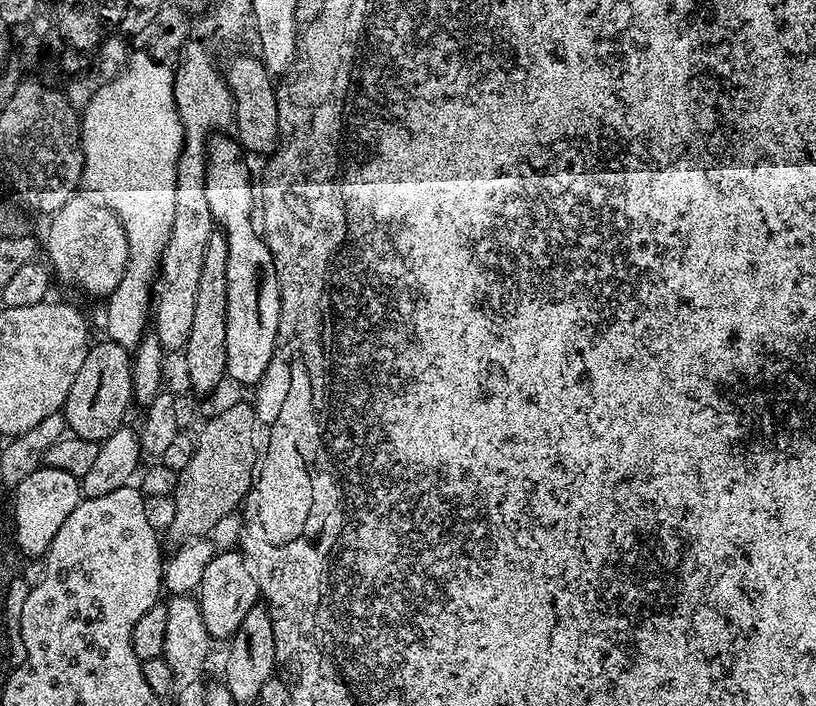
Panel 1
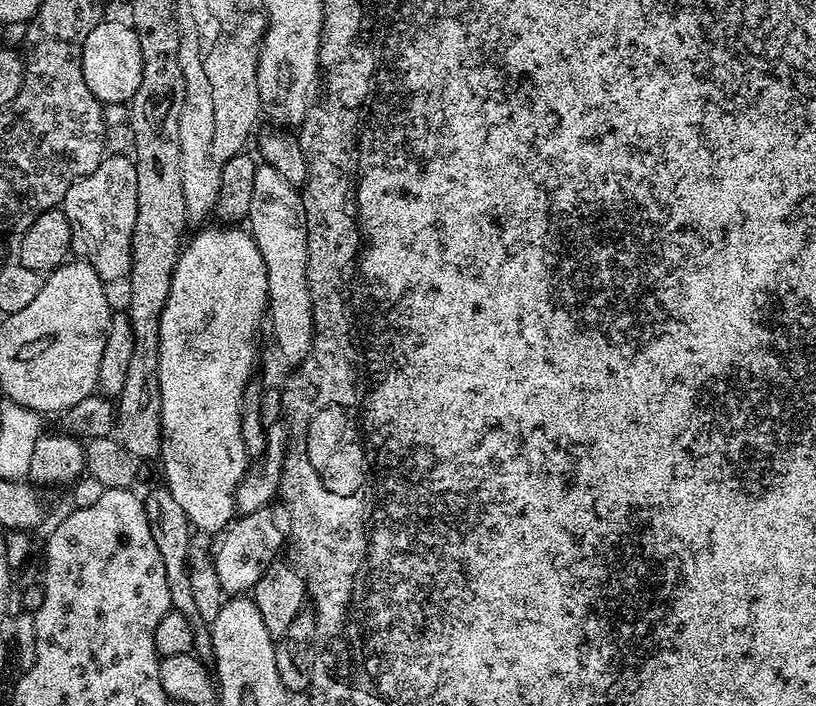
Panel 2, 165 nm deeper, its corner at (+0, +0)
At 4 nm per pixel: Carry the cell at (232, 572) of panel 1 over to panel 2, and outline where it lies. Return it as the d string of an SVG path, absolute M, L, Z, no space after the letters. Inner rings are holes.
M267 507L237 515L219 537L221 540L216 548L214 567L220 588L226 594L251 593L258 578L262 578L262 574L266 574L269 566L279 557L276 555L280 552L280 543L285 543L286 536L282 524L276 521L272 511L271 507Z

